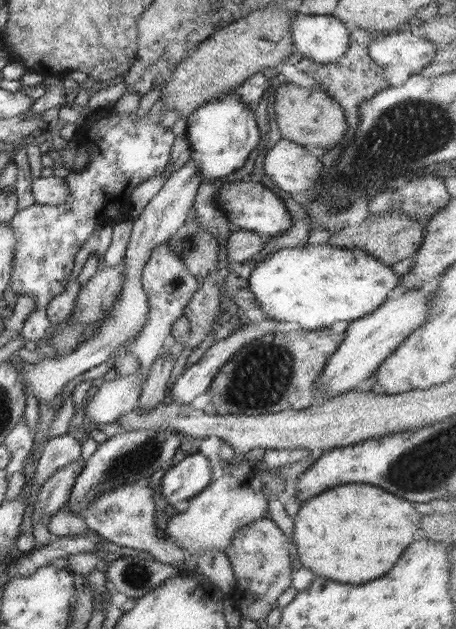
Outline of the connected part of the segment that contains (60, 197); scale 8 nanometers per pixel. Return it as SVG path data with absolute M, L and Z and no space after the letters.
M44 173L30 183L35 203L40 205L64 205L72 195L64 178Z

